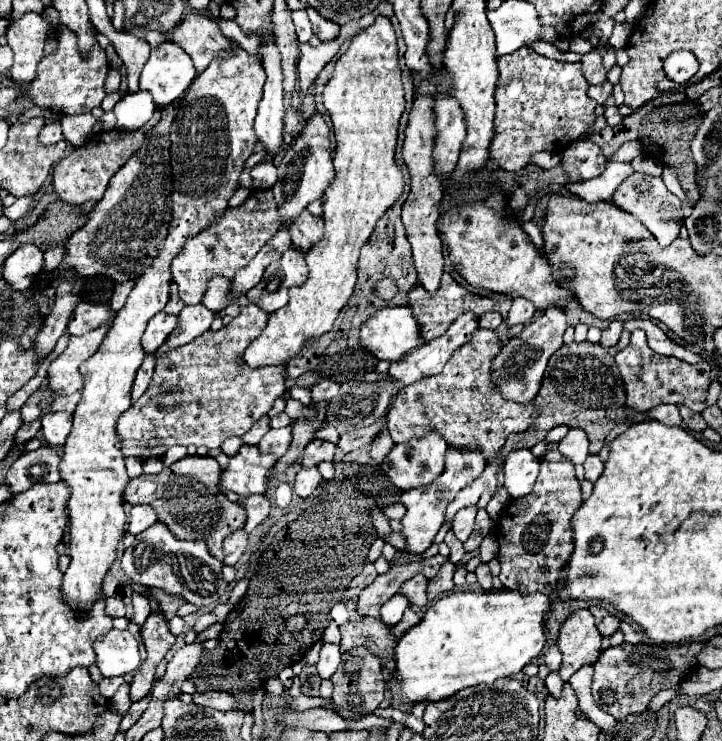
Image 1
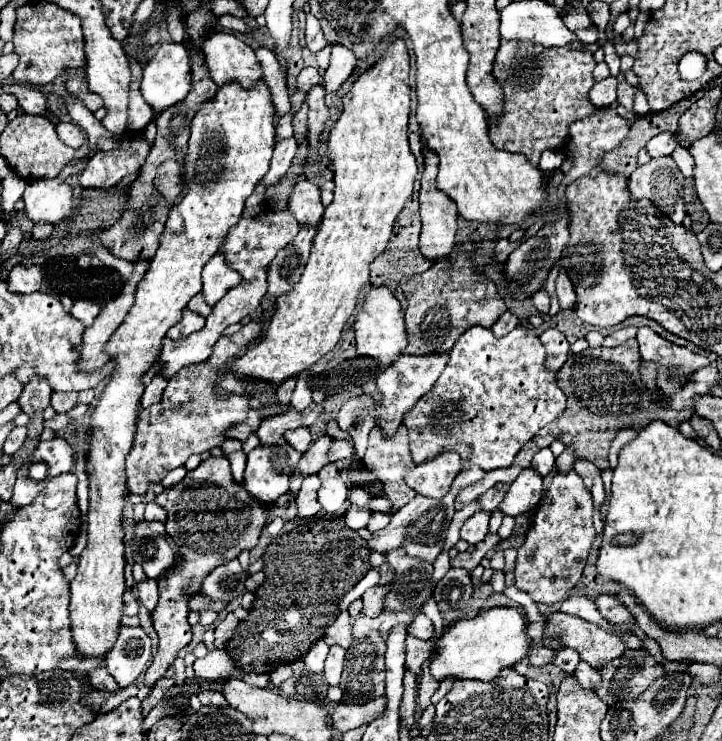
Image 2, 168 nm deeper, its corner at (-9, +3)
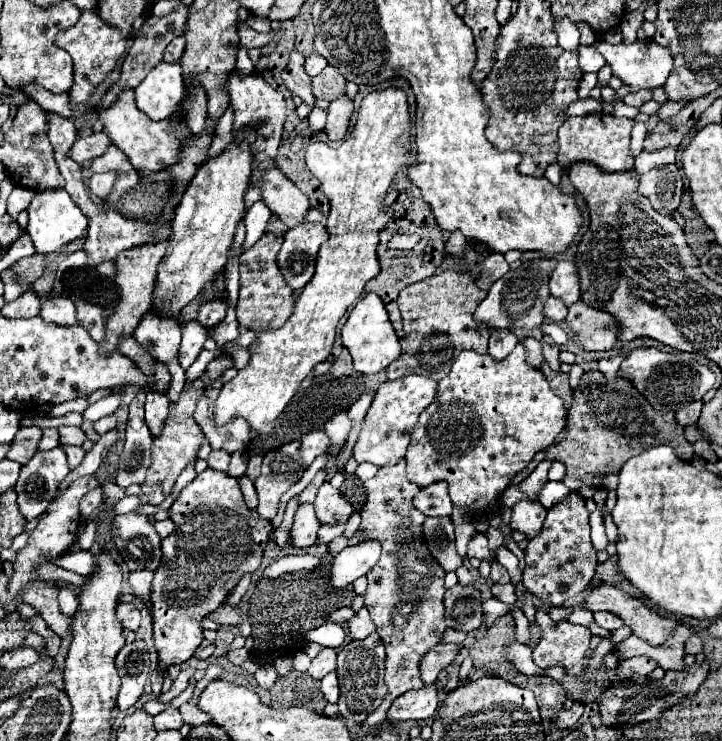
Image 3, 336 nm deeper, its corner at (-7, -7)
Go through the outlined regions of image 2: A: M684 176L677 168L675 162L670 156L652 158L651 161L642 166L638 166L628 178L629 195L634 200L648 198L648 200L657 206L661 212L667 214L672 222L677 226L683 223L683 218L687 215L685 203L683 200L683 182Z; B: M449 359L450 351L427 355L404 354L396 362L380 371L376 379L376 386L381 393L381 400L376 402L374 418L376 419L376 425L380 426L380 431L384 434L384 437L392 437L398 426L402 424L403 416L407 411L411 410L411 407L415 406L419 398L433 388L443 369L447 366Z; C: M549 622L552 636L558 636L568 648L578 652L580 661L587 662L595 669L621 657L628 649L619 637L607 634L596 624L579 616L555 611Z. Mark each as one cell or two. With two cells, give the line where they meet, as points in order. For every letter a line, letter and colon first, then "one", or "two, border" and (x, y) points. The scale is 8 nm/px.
A: one
B: one
C: one

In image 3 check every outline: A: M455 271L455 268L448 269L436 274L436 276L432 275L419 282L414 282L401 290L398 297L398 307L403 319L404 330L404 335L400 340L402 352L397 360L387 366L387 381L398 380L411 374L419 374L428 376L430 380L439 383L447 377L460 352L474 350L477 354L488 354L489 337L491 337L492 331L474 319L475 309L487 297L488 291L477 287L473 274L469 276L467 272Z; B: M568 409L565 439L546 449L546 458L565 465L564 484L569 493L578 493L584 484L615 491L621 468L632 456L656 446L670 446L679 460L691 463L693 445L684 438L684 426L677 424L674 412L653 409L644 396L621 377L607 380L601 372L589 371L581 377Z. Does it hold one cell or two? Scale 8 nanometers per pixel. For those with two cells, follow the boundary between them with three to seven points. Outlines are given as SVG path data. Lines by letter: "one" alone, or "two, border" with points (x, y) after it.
A: one
B: one

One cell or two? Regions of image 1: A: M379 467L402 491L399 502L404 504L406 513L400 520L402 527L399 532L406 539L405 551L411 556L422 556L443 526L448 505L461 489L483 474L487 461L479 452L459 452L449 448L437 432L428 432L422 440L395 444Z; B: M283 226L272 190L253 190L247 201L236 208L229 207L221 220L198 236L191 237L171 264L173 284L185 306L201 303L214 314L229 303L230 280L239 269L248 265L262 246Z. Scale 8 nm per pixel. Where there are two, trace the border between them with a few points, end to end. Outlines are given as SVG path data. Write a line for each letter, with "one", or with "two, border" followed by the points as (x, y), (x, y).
A: two, border (448, 447), (444, 454), (444, 468), (434, 480), (421, 487), (410, 488), (402, 492)
B: two, border (229, 280), (224, 276), (216, 275), (206, 285), (201, 301)

